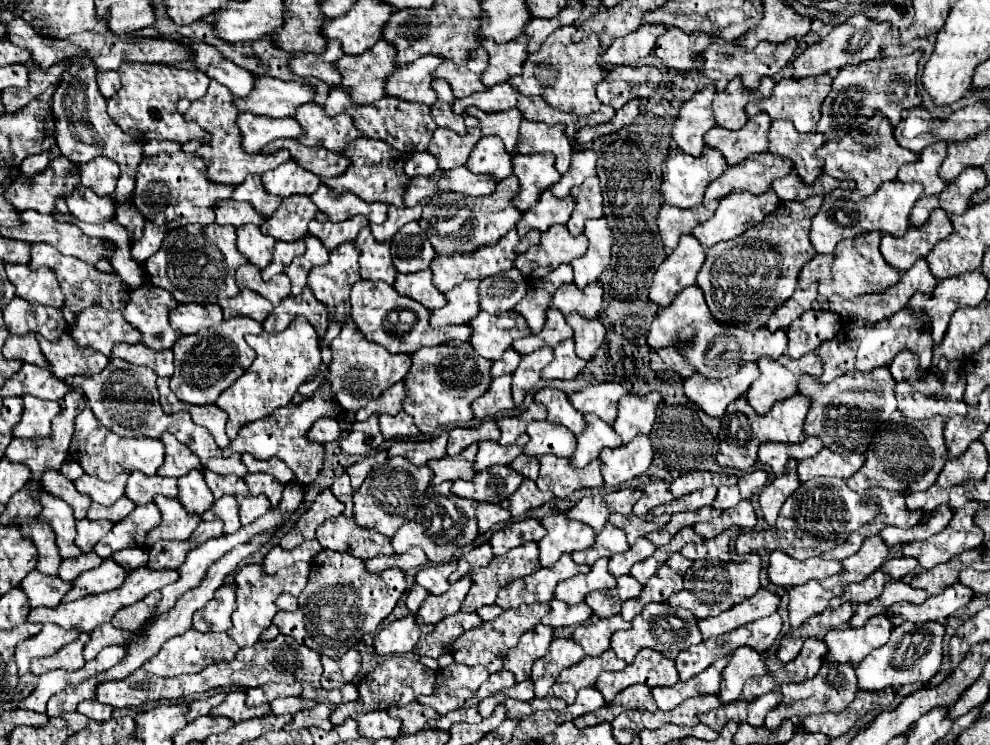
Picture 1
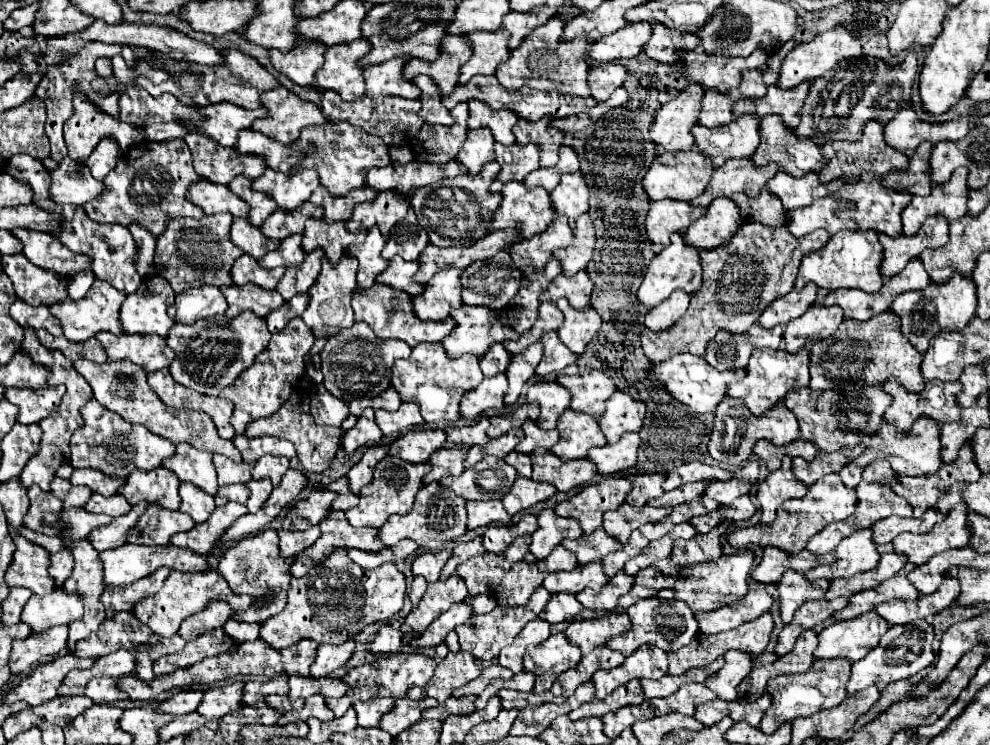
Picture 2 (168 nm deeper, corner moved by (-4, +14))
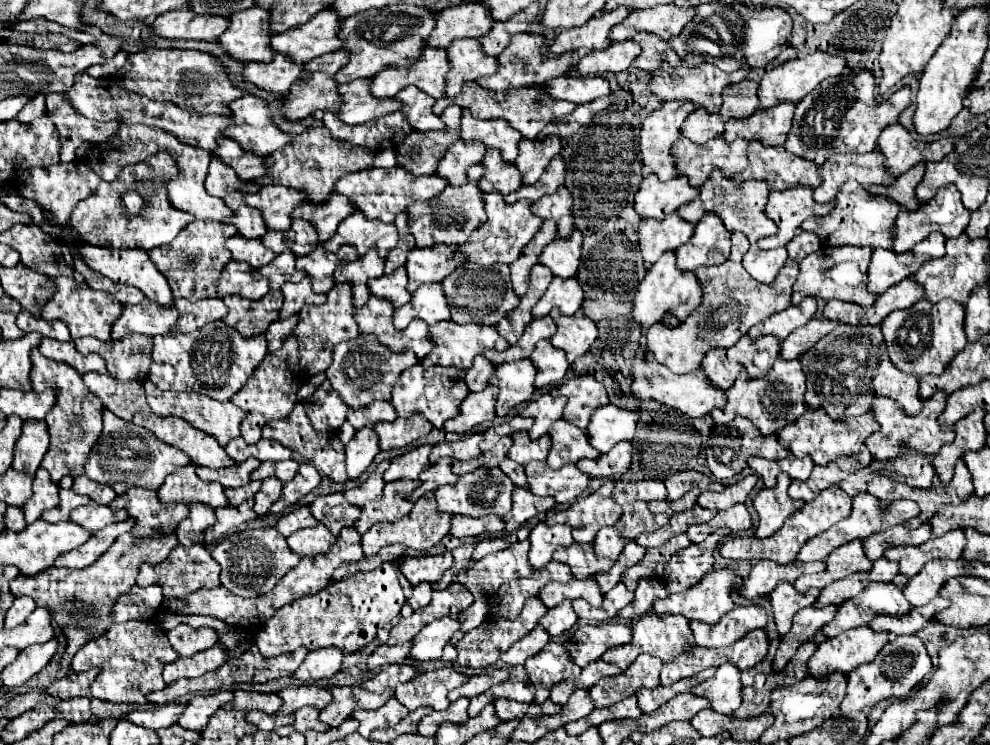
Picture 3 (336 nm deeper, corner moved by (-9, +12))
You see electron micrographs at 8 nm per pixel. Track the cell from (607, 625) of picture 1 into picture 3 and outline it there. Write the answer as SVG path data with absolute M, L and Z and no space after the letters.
M606 622L606 624L580 624L574 628L570 638L566 640L566 648L570 650L572 660L584 668L592 660L598 660L608 648L618 644L628 644L632 640L632 630L626 624Z

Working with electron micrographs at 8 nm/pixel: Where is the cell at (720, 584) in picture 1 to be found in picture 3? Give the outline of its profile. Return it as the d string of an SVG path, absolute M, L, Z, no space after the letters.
M722 568L722 570L712 570L708 572L698 584L694 584L694 588L688 588L686 592L680 594L670 594L664 600L656 600L654 602L654 612L656 614L680 614L686 616L688 620L700 620L706 624L716 624L726 612L730 612L736 604L734 604L734 582L736 582L736 572L732 568Z

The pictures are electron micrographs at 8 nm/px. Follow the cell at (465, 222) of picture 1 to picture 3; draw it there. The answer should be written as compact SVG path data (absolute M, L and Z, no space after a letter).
M482 164L468 168L468 178L470 182L458 188L444 188L434 200L418 200L414 202L408 212L410 212L410 232L416 238L418 248L430 248L436 244L464 244L474 228L480 228L486 222L486 210L482 204L482 190L478 188L478 180L482 178Z

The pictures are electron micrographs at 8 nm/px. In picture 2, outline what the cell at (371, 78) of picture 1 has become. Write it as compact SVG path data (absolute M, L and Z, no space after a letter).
M363 38L349 44L331 46L325 52L325 64L315 74L315 88L325 92L337 92L345 102L355 102L365 94L365 82L361 82L359 58L369 52L369 42Z

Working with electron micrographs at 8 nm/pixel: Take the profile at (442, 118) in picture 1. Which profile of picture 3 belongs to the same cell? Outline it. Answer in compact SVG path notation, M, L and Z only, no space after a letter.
M414 86L404 88L402 92L396 94L396 98L404 102L402 112L408 116L408 122L414 130L428 132L428 130L442 130L446 126L442 118L432 112L436 100L432 96L426 96L426 92L422 92L420 88Z

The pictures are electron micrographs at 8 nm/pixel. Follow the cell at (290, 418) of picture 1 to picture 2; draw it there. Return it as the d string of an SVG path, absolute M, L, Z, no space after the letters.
M299 398L295 404L283 404L281 410L269 418L259 418L257 422L249 424L249 430L245 430L247 438L255 438L255 436L277 436L277 438L285 438L289 442L293 442L299 462L303 466L303 470L307 472L325 472L329 468L329 464L333 462L337 448L341 444L341 437L344 432L339 427L333 426L317 426L313 422L313 418L309 416L309 400L307 398Z

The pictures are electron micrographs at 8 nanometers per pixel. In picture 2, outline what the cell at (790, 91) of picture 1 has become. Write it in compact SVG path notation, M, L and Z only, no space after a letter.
M801 82L797 90L777 90L777 86L769 86L767 94L757 100L737 100L733 104L733 114L753 114L753 116L767 116L777 114L783 118L783 124L793 130L801 120L801 106L809 94L811 82Z

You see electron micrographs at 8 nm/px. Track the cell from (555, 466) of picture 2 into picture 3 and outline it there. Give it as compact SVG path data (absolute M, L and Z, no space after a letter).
M530 462L524 466L530 482L530 490L536 496L552 496L558 504L576 500L590 482L590 476L582 476L576 464L568 464L566 468L554 470L546 462Z

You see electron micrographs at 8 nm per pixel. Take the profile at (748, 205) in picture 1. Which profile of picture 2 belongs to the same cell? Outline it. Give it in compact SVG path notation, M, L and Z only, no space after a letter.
M715 198L707 208L705 216L689 226L683 234L683 242L697 250L713 250L729 244L731 236L741 226L741 214L729 198Z

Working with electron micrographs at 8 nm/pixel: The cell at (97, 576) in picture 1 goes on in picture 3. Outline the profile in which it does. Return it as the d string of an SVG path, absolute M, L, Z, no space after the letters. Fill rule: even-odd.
M178 544L156 566L151 566L147 563L142 564L136 578L136 584L142 587L160 584L164 588L164 596L166 598L184 598L188 592L194 592L198 588L214 588L214 586L220 586L218 576L220 576L220 564L216 564L216 560L208 554L208 550L202 544L190 544L190 546ZM178 588L182 588L182 592L178 592Z

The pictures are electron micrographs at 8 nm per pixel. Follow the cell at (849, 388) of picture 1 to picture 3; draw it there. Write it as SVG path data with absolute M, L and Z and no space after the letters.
M806 408L806 412L794 420L794 424L786 424L782 432L778 432L778 438L784 446L790 448L792 456L802 458L802 456L812 456L814 464L828 464L836 460L838 456L850 456L852 452L860 452L866 444L866 436L878 430L878 422L874 420L874 412L864 412L862 416L848 417L845 420L834 420L826 414L824 408Z

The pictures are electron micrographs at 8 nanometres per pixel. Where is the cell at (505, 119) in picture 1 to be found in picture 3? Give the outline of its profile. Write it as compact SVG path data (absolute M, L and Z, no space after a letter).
M462 112L462 126L460 126L462 140L482 140L488 148L502 150L502 158L506 162L514 162L518 154L518 140L522 138L520 132L514 132L506 120L478 120L472 112Z

